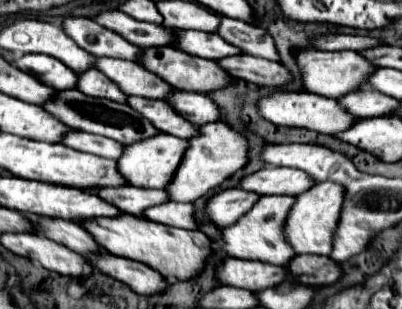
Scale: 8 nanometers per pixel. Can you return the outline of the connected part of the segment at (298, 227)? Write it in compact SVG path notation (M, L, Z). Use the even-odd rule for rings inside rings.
M331 182L317 184L295 198L285 234L297 254L331 254L331 236L335 234L335 224L339 224L339 208L343 208L343 188Z

